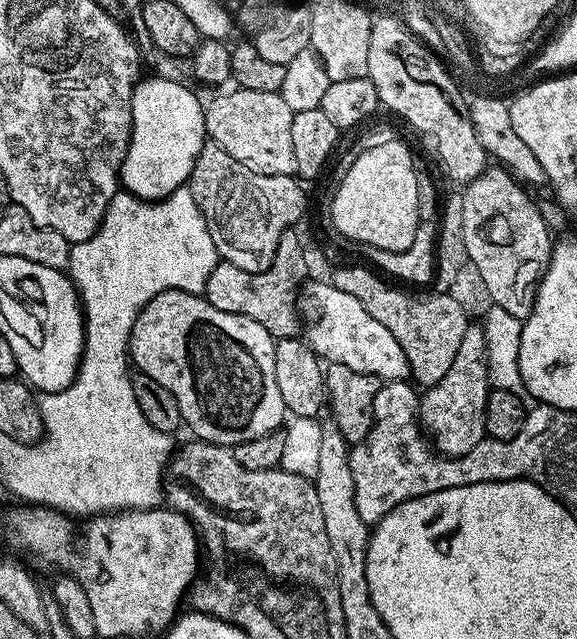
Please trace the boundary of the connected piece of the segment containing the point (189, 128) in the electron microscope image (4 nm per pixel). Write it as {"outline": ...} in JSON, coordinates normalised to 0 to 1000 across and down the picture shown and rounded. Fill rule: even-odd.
{"outline":[[[265,119],[260,125],[253,122],[239,124],[237,133],[231,136],[231,158],[227,160],[227,178],[231,180],[231,208],[224,218],[224,233],[210,255],[210,266],[206,271],[206,288],[215,299],[225,300],[231,307],[239,307],[244,313],[276,315],[284,307],[295,307],[305,294],[315,293],[326,283],[328,274],[334,269],[338,254],[345,247],[345,241],[354,235],[359,224],[355,211],[355,172],[350,158],[341,158],[341,150],[321,131],[312,131],[307,125],[291,125],[286,119]]]}

